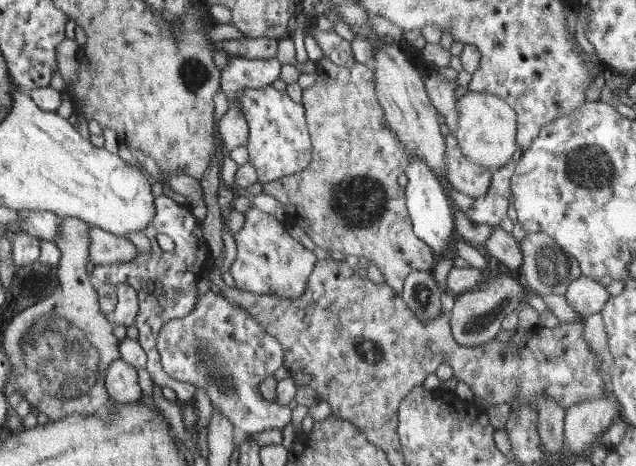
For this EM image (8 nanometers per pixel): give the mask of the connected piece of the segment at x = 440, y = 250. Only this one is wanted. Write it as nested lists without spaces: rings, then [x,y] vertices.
[[[421,158],[408,160],[406,169],[408,183],[405,189],[408,191],[408,206],[411,214],[413,229],[416,236],[421,238],[436,255],[454,257],[452,247],[453,228],[456,227],[453,218],[450,201],[445,197],[440,181],[434,171]]]

